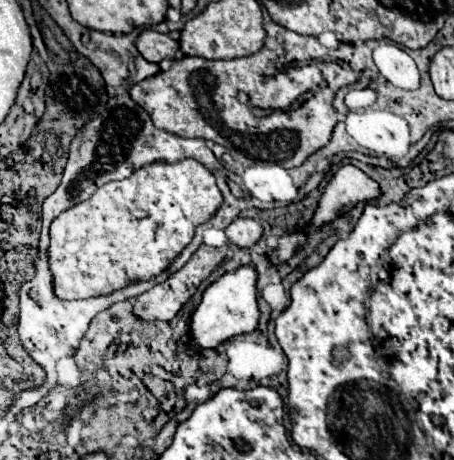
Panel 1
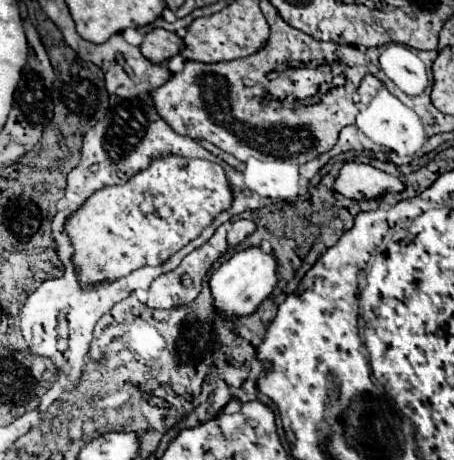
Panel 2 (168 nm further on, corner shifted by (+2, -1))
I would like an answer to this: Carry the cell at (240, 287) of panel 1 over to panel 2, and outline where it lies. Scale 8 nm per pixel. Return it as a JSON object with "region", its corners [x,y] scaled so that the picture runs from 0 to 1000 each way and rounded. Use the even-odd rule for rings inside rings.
{"region":[[[546,537],[515,550],[498,572],[471,589],[463,607],[463,628],[471,641],[471,667],[485,685],[498,689],[533,689],[564,676],[564,667],[599,637],[612,615],[612,563],[599,546],[577,537]]]}

